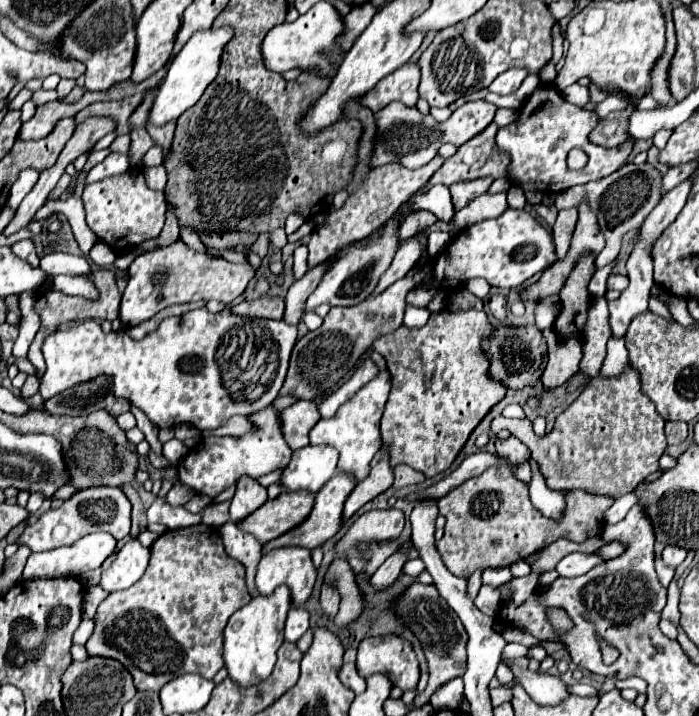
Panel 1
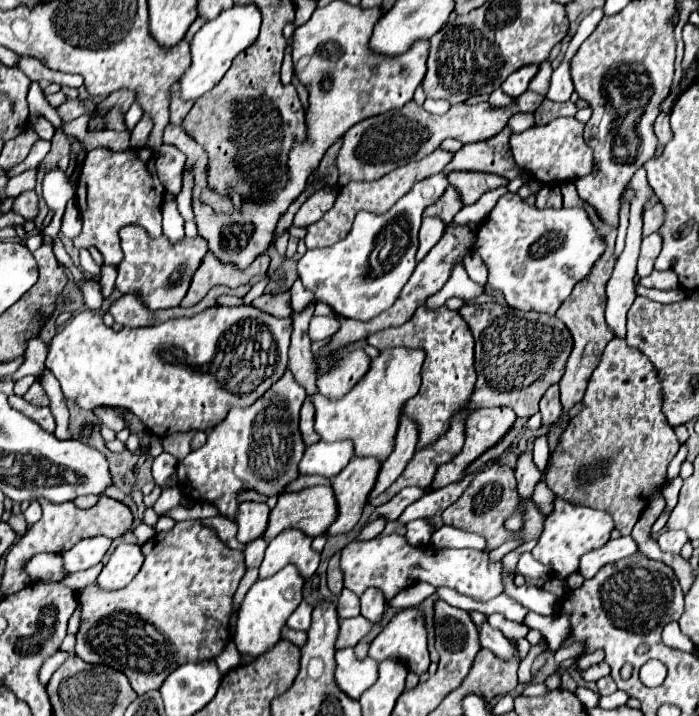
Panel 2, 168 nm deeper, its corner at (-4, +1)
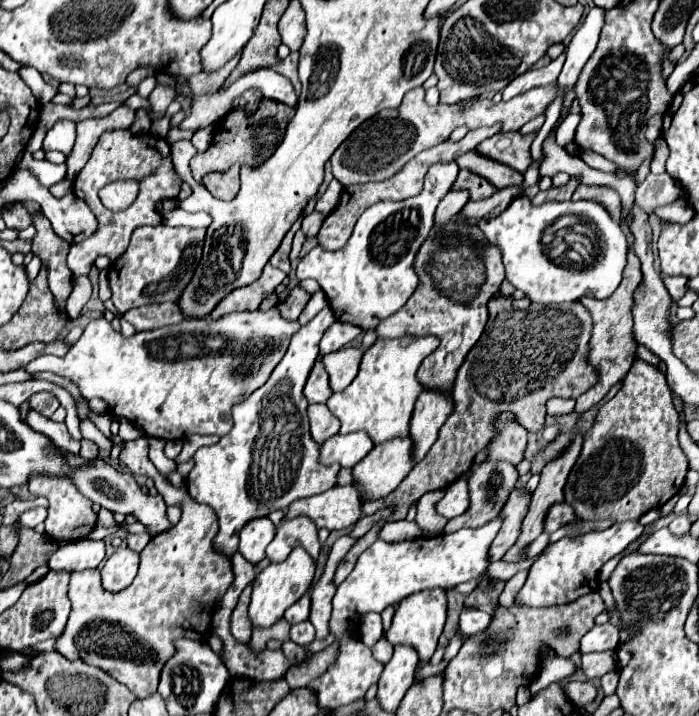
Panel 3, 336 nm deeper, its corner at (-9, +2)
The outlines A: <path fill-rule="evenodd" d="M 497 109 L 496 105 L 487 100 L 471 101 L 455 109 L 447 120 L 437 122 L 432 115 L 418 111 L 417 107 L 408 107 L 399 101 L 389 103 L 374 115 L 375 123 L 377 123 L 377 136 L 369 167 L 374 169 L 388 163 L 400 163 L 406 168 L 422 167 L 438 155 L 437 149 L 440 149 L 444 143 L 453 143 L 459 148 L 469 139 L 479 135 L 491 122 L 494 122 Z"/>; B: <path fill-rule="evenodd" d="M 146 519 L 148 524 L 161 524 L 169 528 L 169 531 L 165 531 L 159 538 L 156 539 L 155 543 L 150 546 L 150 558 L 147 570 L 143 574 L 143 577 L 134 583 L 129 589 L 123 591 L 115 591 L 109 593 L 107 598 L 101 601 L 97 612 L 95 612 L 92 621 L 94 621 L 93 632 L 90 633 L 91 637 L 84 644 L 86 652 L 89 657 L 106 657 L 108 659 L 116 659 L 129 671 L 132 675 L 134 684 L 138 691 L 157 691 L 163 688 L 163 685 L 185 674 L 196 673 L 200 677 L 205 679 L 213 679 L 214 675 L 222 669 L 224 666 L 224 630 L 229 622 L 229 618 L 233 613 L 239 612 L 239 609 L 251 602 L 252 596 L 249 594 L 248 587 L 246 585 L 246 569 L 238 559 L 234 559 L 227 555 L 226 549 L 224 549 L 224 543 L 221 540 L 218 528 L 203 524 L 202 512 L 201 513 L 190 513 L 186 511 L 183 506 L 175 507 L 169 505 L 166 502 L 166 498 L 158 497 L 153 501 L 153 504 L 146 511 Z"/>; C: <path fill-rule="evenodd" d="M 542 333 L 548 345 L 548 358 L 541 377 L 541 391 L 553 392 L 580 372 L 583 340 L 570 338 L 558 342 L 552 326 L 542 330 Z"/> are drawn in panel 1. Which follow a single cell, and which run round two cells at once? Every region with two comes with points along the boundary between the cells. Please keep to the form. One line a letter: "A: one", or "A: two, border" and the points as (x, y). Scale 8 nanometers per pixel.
A: one
B: two, border (201, 521), (199, 524), (169, 530)
C: one

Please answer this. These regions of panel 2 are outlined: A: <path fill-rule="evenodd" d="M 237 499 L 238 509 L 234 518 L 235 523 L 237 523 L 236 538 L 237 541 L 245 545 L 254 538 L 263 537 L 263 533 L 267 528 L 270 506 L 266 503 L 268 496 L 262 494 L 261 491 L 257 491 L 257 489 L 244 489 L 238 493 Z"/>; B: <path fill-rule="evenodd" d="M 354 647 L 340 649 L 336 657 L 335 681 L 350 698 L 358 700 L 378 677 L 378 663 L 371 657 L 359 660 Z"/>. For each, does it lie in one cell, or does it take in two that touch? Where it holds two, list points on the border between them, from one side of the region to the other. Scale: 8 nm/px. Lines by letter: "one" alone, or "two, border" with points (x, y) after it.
A: two, border (265, 502), (244, 500), (238, 503)
B: one

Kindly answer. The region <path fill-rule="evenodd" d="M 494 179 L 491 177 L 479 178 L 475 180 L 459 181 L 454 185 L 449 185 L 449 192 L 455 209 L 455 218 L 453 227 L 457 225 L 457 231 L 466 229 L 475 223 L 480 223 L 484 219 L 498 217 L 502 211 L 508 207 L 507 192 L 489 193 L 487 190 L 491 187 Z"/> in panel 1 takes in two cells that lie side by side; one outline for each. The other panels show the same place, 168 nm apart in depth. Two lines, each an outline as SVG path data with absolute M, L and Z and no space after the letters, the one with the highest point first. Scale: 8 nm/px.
M491 177L479 178L475 180L459 181L454 185L449 185L449 192L455 211L461 211L469 205L475 197L479 197L491 187L494 179Z
M506 191L500 193L485 192L479 197L475 197L464 209L455 212L453 227L457 225L457 231L466 229L484 219L498 217L507 207Z

